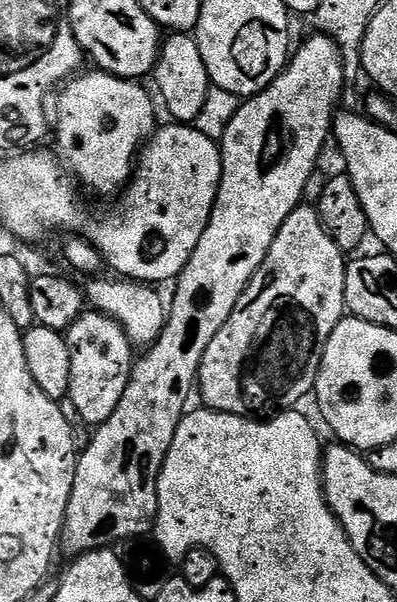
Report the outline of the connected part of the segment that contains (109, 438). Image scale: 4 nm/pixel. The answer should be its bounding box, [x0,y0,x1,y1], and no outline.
[62,34,346,558]

